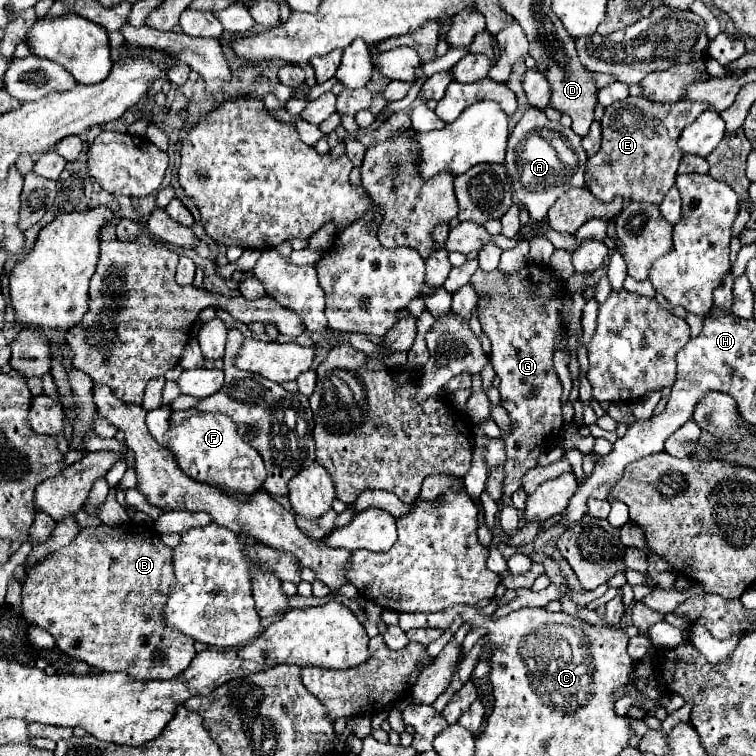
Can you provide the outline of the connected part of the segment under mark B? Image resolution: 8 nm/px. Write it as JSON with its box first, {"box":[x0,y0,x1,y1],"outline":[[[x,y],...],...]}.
{"box":[21,523,195,681],"outline":[[[135,523],[81,529],[67,547],[51,553],[49,559],[39,563],[39,567],[27,575],[21,603],[23,617],[49,631],[61,651],[95,665],[99,671],[123,671],[135,681],[173,679],[183,673],[195,657],[195,641],[187,635],[177,635],[177,631],[169,631],[157,615],[157,607],[165,603],[169,583],[173,583],[173,565],[171,549],[159,539],[157,533],[149,531],[153,531],[151,525]]]}

